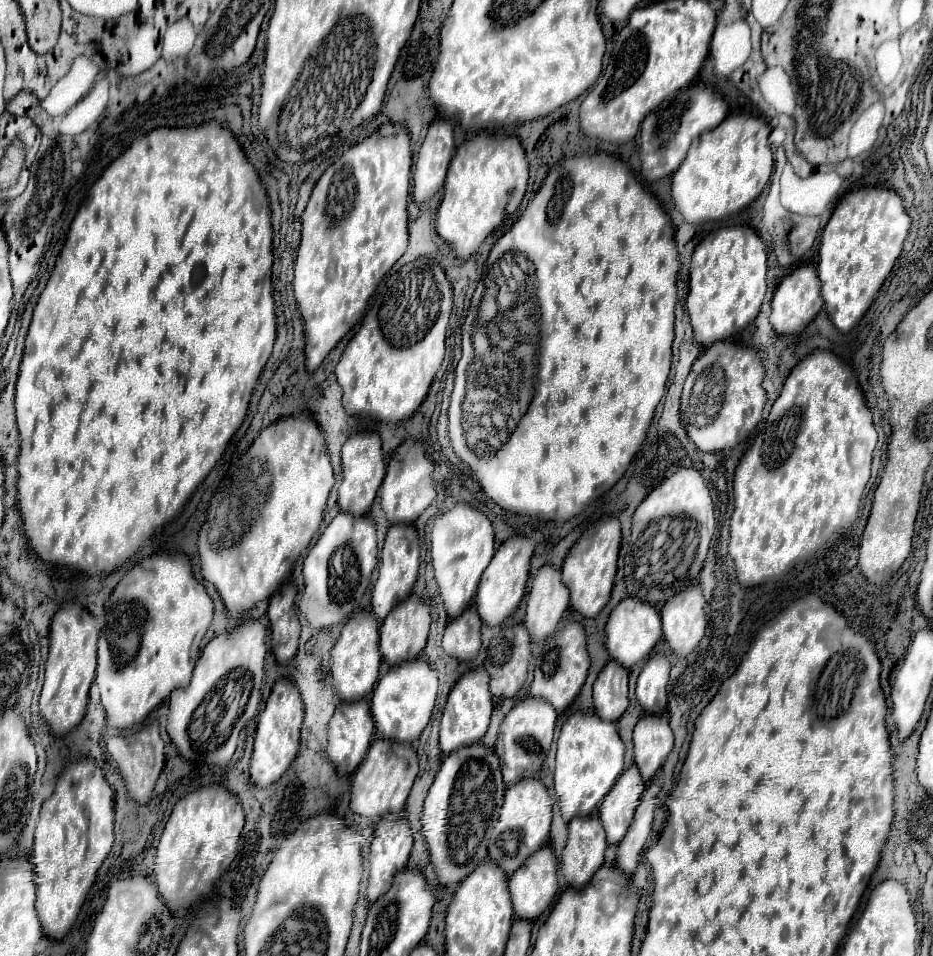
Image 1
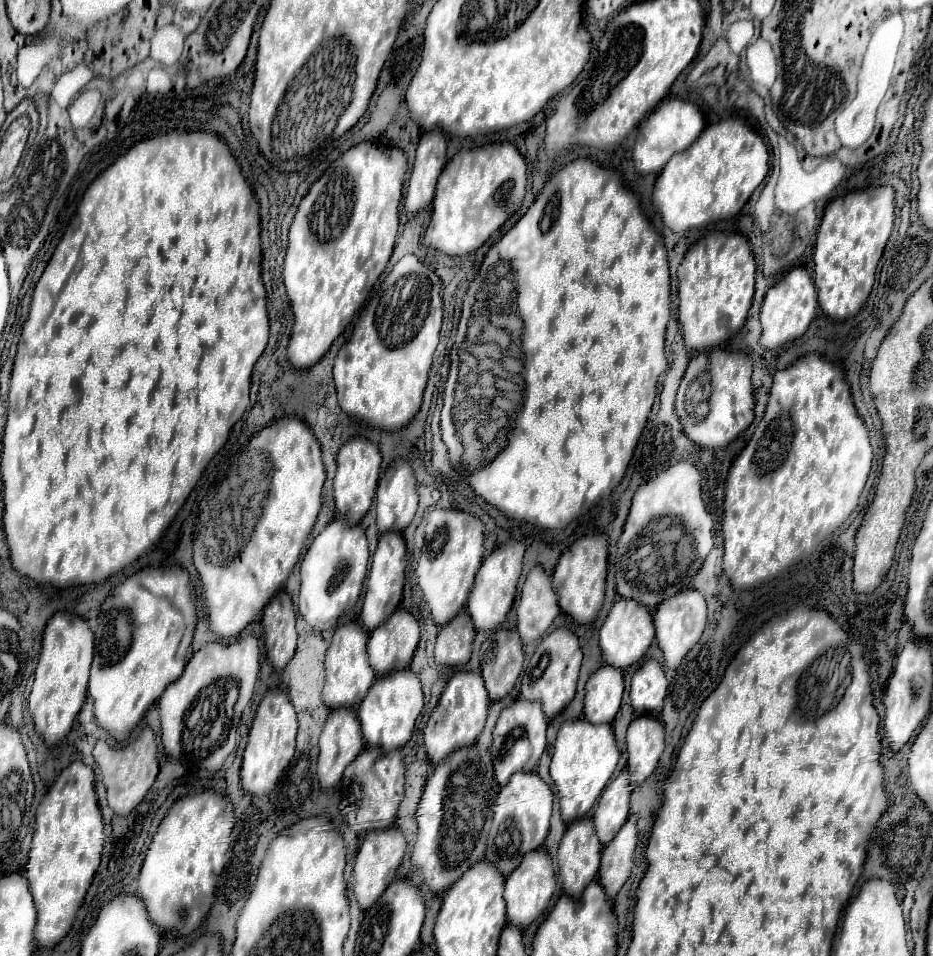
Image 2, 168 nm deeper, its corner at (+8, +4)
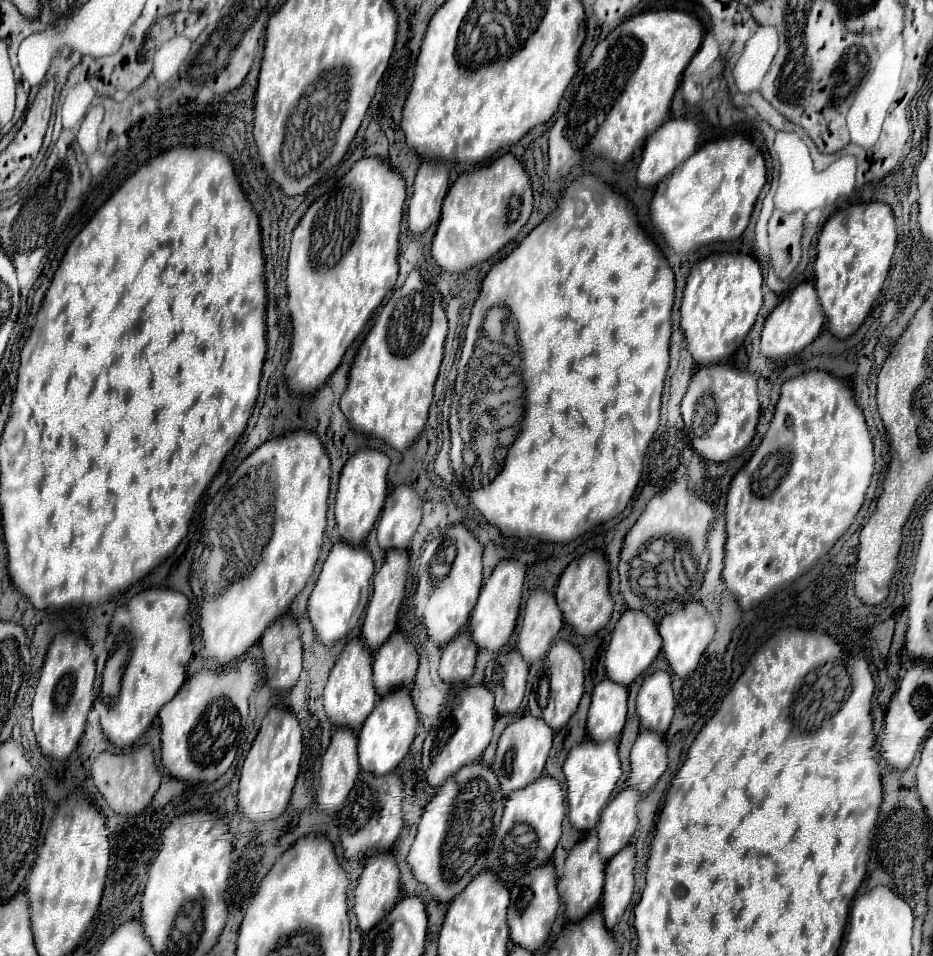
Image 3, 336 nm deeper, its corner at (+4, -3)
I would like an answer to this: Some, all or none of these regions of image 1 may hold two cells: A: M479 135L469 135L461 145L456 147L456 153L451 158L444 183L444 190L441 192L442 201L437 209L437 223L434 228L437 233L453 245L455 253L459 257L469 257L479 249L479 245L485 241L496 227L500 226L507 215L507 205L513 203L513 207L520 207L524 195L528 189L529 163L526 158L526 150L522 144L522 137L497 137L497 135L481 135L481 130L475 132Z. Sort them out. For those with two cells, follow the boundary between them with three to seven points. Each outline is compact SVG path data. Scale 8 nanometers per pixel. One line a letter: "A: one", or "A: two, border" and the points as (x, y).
A: one

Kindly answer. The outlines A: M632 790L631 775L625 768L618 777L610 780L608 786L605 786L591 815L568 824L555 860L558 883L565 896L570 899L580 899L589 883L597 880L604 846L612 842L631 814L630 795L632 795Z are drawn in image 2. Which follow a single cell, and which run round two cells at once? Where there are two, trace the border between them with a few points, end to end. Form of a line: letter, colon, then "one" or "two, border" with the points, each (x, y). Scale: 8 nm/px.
A: two, border (591, 815), (595, 834), (604, 845)

